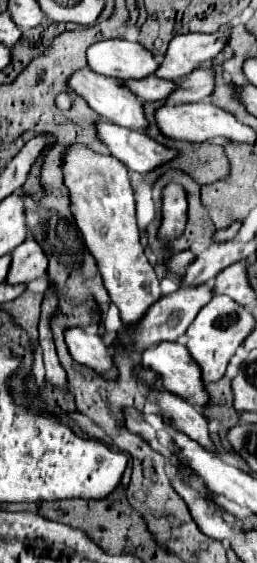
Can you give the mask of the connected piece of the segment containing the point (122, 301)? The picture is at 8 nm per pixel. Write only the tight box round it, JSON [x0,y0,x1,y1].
[61,143,161,325]

